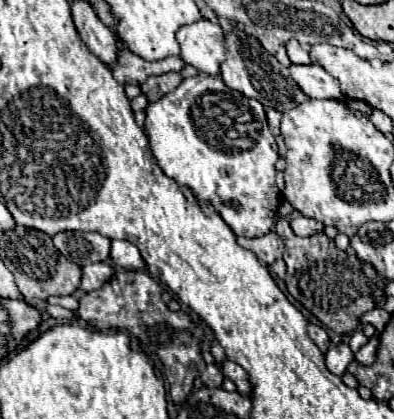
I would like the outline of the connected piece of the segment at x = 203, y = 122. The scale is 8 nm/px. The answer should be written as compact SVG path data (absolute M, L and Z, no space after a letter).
M200 73L184 79L158 103L148 103L144 127L150 139L150 151L162 171L176 183L190 187L202 201L208 199L236 235L262 237L274 227L280 203L280 191L274 183L278 145L268 127L264 107L256 99L228 89L220 77Z

